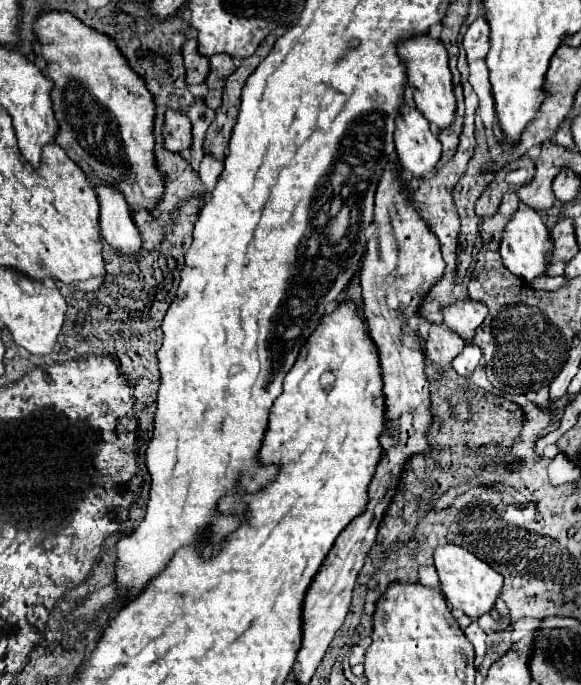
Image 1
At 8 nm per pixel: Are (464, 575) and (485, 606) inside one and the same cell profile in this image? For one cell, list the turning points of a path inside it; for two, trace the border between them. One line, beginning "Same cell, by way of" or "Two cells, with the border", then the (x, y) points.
Same cell, by way of (478, 603)

